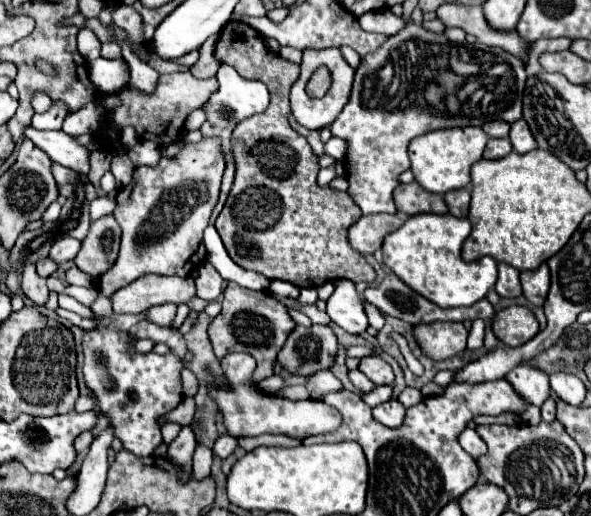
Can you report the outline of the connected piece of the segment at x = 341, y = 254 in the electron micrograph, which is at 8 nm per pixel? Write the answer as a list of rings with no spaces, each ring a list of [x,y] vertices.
[[[228,22],[222,28],[214,56],[220,64],[232,66],[238,74],[246,78],[262,80],[270,90],[270,106],[262,114],[250,116],[248,120],[240,122],[232,132],[232,154],[236,162],[236,178],[230,190],[230,198],[214,224],[230,258],[246,270],[260,272],[270,280],[276,278],[276,280],[292,282],[298,288],[308,288],[308,286],[316,288],[336,278],[346,278],[352,282],[372,282],[376,278],[374,268],[364,260],[362,254],[352,250],[348,244],[348,228],[360,220],[362,212],[358,210],[358,206],[352,202],[352,198],[346,192],[334,192],[328,186],[320,188],[316,184],[316,176],[320,170],[318,158],[314,156],[306,138],[300,136],[290,126],[288,92],[290,92],[290,86],[294,84],[294,78],[298,78],[300,74],[300,66],[282,58],[280,54],[270,52],[264,44],[264,38],[256,34],[254,30],[248,30],[240,24],[238,28],[234,28],[232,22]]]

